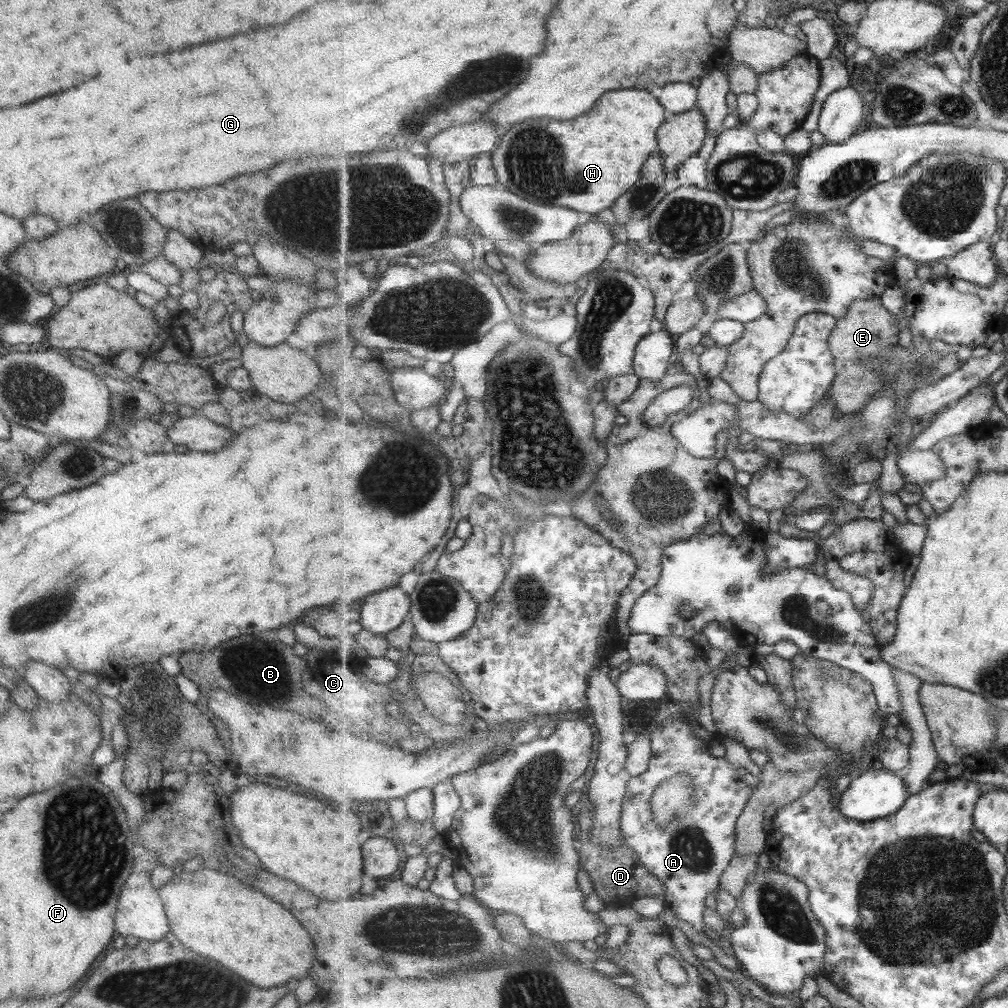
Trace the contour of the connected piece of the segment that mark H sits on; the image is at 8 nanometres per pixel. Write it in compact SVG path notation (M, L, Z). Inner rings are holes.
M619 89L604 94L599 104L587 116L579 116L579 120L549 120L549 126L537 124L543 120L532 121L535 126L517 123L509 134L504 134L499 148L490 154L497 172L497 183L529 202L565 206L580 212L584 217L601 214L642 179L643 164L658 150L658 131L666 122L665 111L665 106L652 92Z

